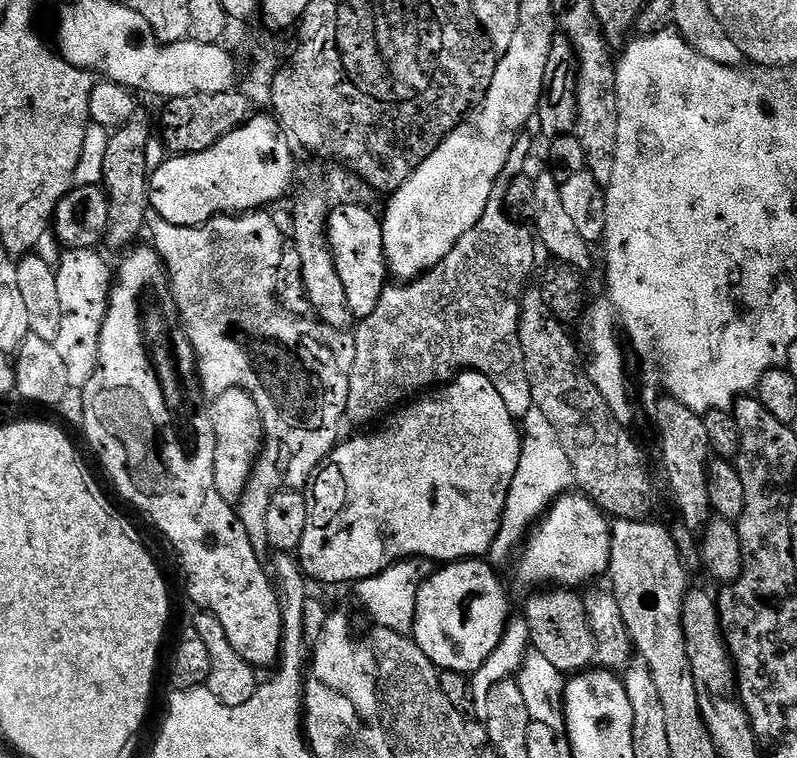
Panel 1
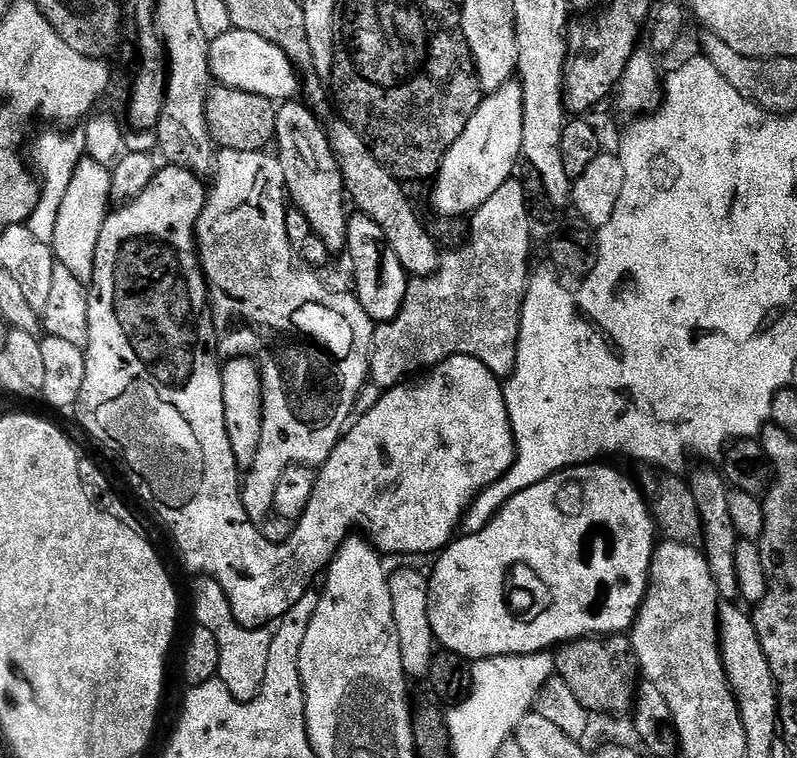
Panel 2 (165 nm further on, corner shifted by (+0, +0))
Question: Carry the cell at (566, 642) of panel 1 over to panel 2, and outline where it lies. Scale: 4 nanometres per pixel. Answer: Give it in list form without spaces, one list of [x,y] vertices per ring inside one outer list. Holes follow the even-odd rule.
[[[627,635],[572,640],[555,653],[554,659],[555,675],[570,688],[589,714],[605,712],[608,716],[627,717],[631,713],[636,702],[636,685],[640,683],[642,673]]]

